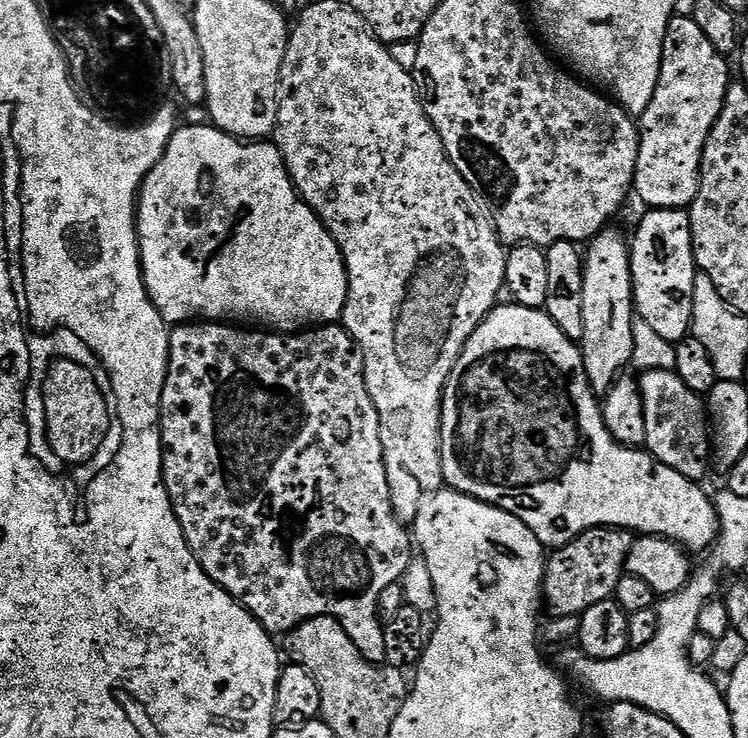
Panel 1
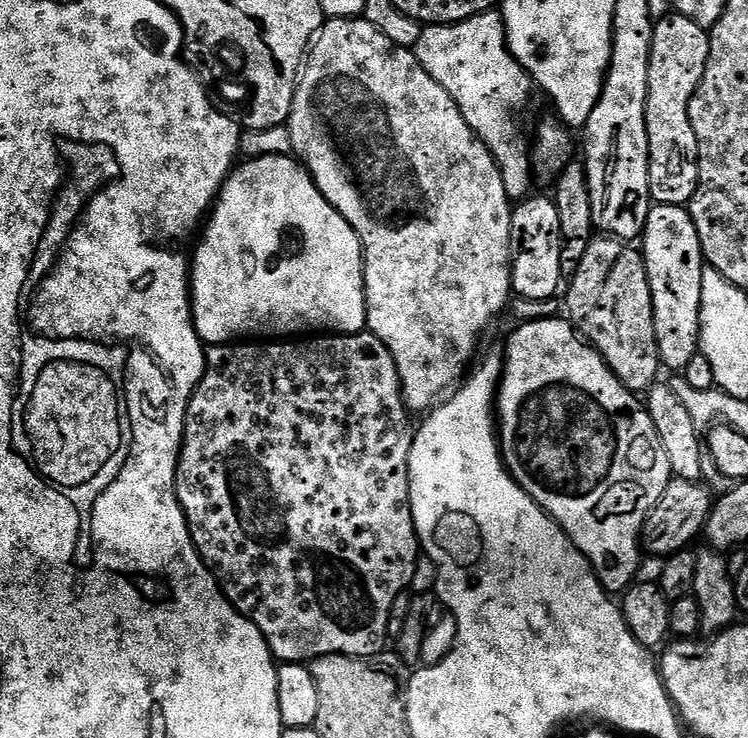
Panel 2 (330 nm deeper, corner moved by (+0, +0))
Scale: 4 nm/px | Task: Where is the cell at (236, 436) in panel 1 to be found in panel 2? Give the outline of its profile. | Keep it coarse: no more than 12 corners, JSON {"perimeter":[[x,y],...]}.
{"perimeter":[[367,330],[214,344],[176,497],[280,662],[375,656],[422,554]]}

